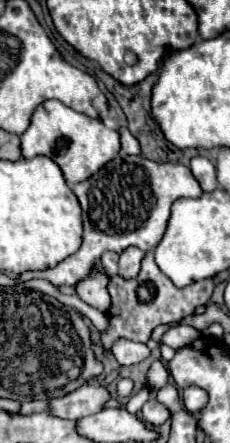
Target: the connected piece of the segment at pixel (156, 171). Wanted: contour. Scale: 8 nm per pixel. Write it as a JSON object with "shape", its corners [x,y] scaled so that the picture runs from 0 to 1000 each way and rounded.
{"shape":[[[504,354],[374,409],[313,418],[313,431],[365,476],[365,549],[348,567],[287,580],[226,607],[87,616],[70,634],[209,630],[243,648],[330,648],[391,621],[409,594],[461,567],[530,571],[548,558],[600,558],[617,567],[670,562],[722,521],[739,463],[783,445],[878,440],[878,427],[817,377],[670,368],[635,354]]]}

